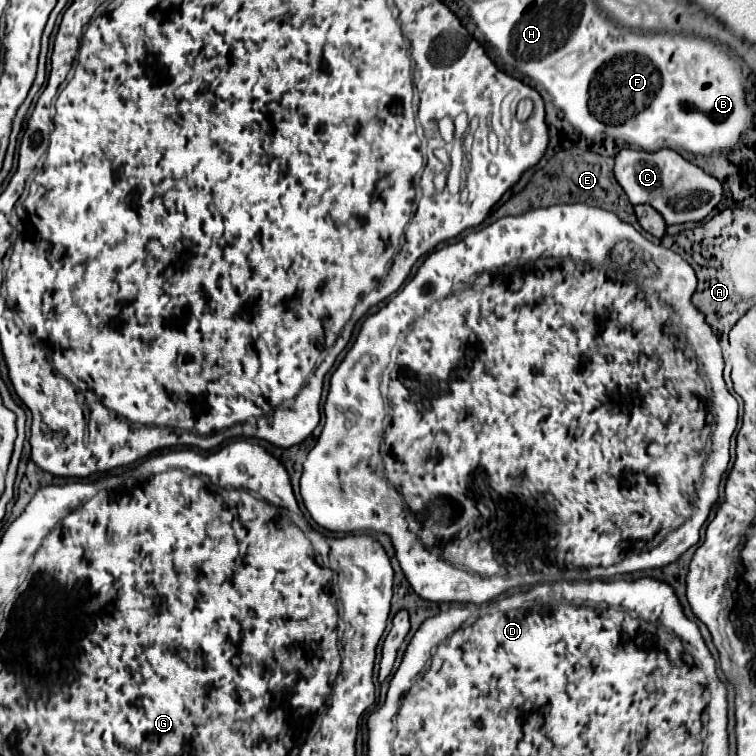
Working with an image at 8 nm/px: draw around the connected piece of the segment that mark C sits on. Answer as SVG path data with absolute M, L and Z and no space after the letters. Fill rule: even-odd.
M621 149L615 157L615 179L633 205L651 205L663 215L667 225L703 221L723 197L723 187L713 175L685 161L679 153L671 149L661 149L655 153Z

